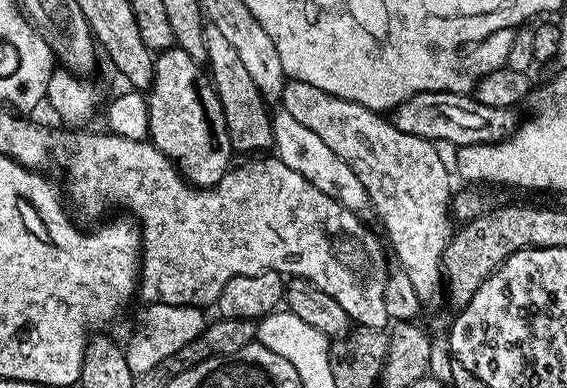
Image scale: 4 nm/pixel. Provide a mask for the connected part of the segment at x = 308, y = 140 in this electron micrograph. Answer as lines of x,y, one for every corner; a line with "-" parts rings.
283,110
273,111
270,117
274,152
280,161
286,166
290,166
290,170
302,174
302,178
306,178
306,182
318,186
318,190
322,190
322,194
330,194
330,198
334,198
350,211
357,214
369,211
371,207
369,195
366,194
365,186
359,181
358,174
355,174
354,170
351,170
350,166
343,162
338,154
335,154
334,150
330,150
330,146
326,146
326,142
322,142
322,138
318,138
318,134
314,134
314,130
302,126
302,122
290,118
290,114

